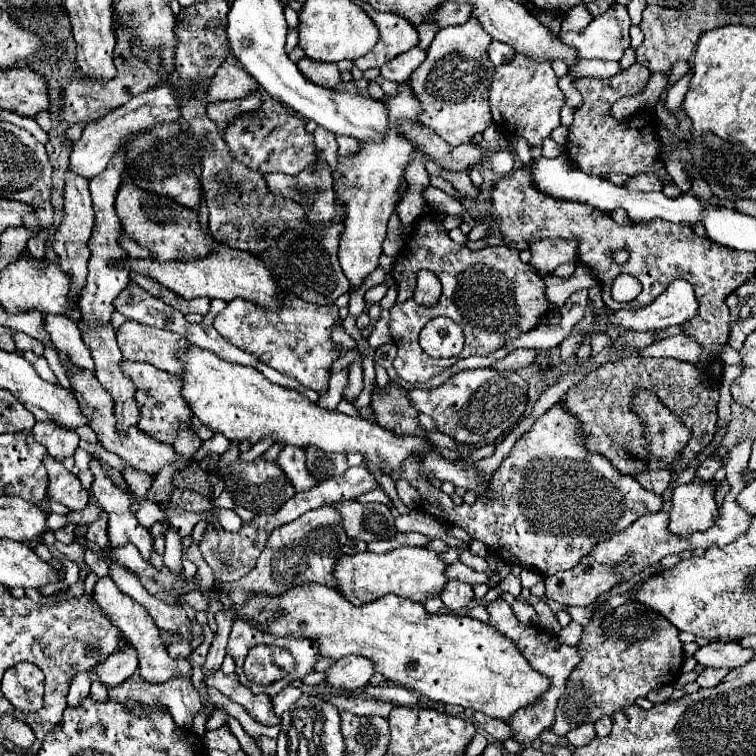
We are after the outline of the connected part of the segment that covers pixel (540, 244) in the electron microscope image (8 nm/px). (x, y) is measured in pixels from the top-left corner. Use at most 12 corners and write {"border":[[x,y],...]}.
{"border":[[542,239],[530,243],[530,265],[550,275],[576,263],[578,242]]}

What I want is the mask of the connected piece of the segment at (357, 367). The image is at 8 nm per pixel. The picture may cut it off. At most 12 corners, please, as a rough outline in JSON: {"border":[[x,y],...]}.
{"border":[[350,365],[348,385],[342,397],[354,401],[360,395],[362,383],[362,365]]}

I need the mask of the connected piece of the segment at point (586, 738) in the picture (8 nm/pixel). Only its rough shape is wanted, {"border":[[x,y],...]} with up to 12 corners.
{"border":[[580,725],[568,733],[574,747],[588,745],[596,737],[594,725]]}

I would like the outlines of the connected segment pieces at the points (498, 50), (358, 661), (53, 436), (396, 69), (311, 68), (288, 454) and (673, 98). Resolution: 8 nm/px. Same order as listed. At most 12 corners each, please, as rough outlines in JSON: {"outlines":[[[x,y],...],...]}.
{"outlines":[[[492,41],[488,59],[494,65],[508,63],[514,49],[506,43]],[[348,655],[326,669],[324,681],[354,691],[374,675],[372,661]],[[36,423],[32,435],[58,461],[72,457],[76,431]],[[420,47],[388,61],[380,71],[388,81],[404,83],[426,59]],[[302,57],[296,65],[308,81],[334,89],[340,71],[334,63]],[[286,447],[278,457],[296,491],[318,481],[306,469],[304,449]],[[690,75],[680,81],[666,93],[666,109],[674,113],[680,107],[688,91]]]}

